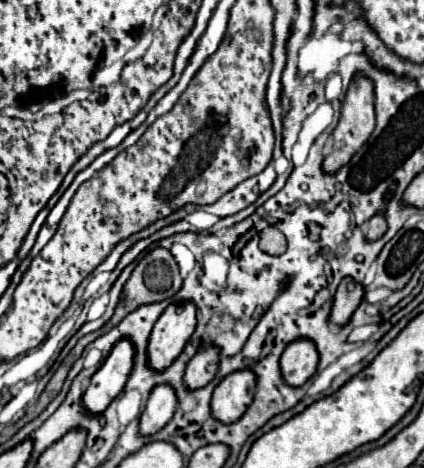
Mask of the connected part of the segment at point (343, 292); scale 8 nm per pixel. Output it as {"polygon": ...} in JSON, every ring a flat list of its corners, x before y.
{"polygon":[[345,277,339,287,337,287,337,293,333,297,333,309,331,309,331,323,343,327,349,323,353,311,359,307,363,299,363,287,351,279,351,277]]}

